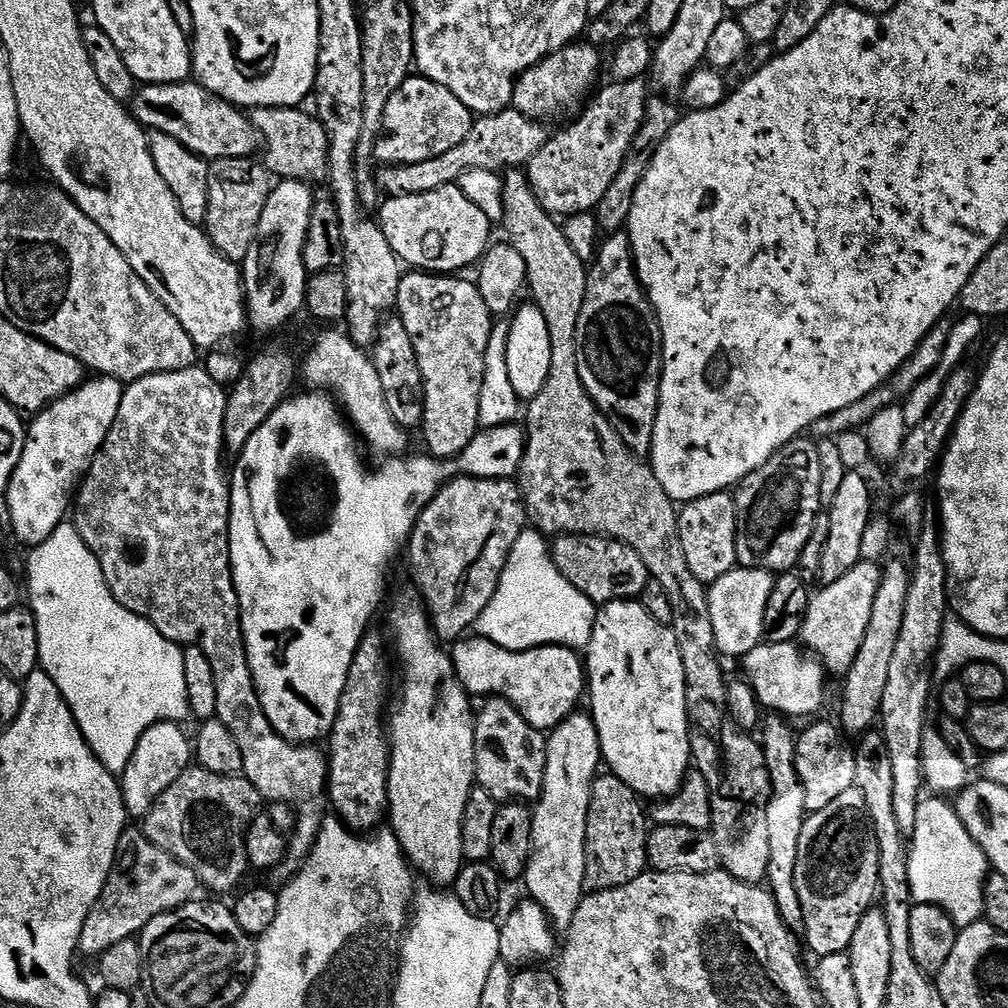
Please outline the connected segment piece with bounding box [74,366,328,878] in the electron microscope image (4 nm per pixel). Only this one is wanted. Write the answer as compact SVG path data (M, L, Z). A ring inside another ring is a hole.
M193 366L190 368L183 368L182 370L174 370L173 372L163 372L162 374L150 374L146 378L141 380L133 380L125 387L124 397L122 398L122 406L118 406L118 418L114 418L114 426L110 426L110 434L106 434L106 442L100 447L100 452L94 458L94 462L90 466L90 470L82 477L79 489L74 497L74 523L78 534L82 534L82 542L86 542L86 546L90 546L90 550L98 558L98 562L102 566L102 574L106 578L106 582L110 586L110 590L114 594L114 598L122 606L126 606L126 610L130 610L134 614L138 614L144 620L150 621L150 623L160 631L164 637L168 640L172 640L175 644L181 646L195 646L206 654L206 658L210 658L210 666L214 666L214 682L218 686L218 710L216 711L216 719L222 721L226 726L226 730L230 730L230 734L234 734L234 742L238 742L238 750L242 750L242 766L244 767L243 776L248 779L251 784L258 790L258 794L265 801L273 802L280 801L292 806L292 808L298 810L296 818L295 831L291 833L288 842L288 854L284 861L280 864L278 872L279 875L284 875L284 878L291 878L300 871L303 863L307 860L308 855L312 852L312 847L316 841L316 835L320 833L320 826L322 823L322 815L320 816L320 808L315 804L315 800L325 795L326 785L328 782L328 761L323 751L319 752L319 747L309 746L306 744L291 744L290 741L284 739L284 737L278 735L270 726L270 722L266 718L266 714L262 710L260 705L260 699L256 693L256 687L252 684L252 671L248 665L248 655L246 654L246 646L244 645L244 635L242 634L242 626L240 625L240 603L238 602L238 594L236 593L236 587L232 581L232 563L230 562L230 554L228 553L228 523L230 522L230 498L232 497L232 489L230 487L230 476L226 471L224 472L224 456L226 457L226 449L224 446L224 414L226 412L226 406L228 405L228 392L226 391L225 385L219 384L214 378L210 378L207 367L204 366Z

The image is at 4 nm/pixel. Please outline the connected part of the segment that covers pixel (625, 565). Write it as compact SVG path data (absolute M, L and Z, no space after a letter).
M559 535L551 541L552 561L558 566L562 578L586 594L593 604L603 606L611 600L638 598L650 582L646 562L621 540L610 540L606 536Z

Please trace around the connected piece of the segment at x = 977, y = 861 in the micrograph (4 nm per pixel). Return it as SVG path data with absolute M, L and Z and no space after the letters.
M925 795L918 806L914 830L910 833L908 873L915 903L938 906L950 916L957 929L981 923L984 884L990 875L990 865L978 842L970 838L955 807L939 795Z

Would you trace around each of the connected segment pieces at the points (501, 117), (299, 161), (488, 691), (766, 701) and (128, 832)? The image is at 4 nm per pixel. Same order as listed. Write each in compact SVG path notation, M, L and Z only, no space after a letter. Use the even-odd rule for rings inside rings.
M505 110L495 112L489 116L480 116L473 119L470 134L458 142L458 146L453 146L446 150L446 154L438 154L438 158L426 158L426 162L414 162L413 164L390 164L381 167L378 172L380 191L385 197L409 196L410 194L426 194L430 190L444 188L448 184L456 184L466 170L490 170L497 174L505 170L516 170L521 166L527 165L528 160L542 148L548 140L549 129L544 129L545 125L539 120L531 120L530 117L524 116L521 112L515 110Z
M254 108L250 119L262 141L262 163L273 177L280 180L327 181L328 139L322 122L311 111L295 108Z
M481 636L462 638L453 643L450 650L452 665L455 674L462 682L464 689L473 697L491 698L500 696L508 700L519 711L528 725L536 729L548 732L561 723L566 717L571 716L577 709L579 698L583 697L586 688L586 670L583 661L573 649L548 645L546 647L532 648L529 651L508 651L503 645L490 642Z
M761 642L743 657L742 664L743 679L754 690L761 709L771 710L785 718L793 718L792 716L812 716L823 706L826 669L815 656L805 654L795 643Z
M139 827L125 828L106 886L90 910L86 926L82 926L79 951L98 958L110 950L110 946L139 937L143 928L154 918L189 903L188 888L197 887L197 884L195 874L186 865L166 854L166 850L154 846L154 842L145 838Z

